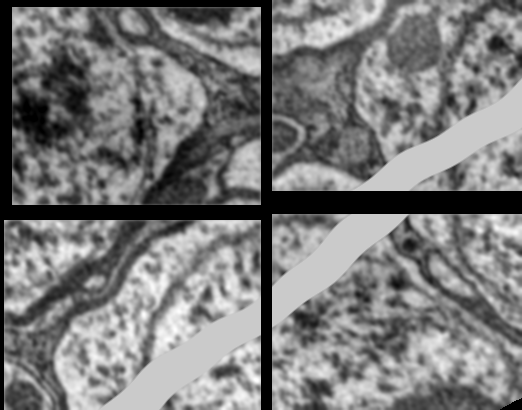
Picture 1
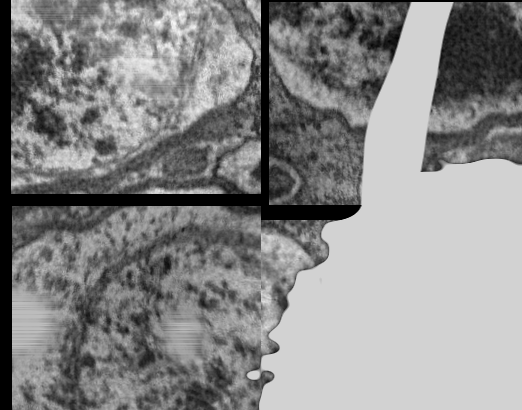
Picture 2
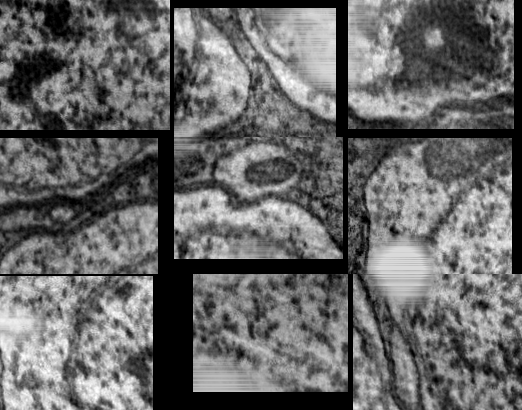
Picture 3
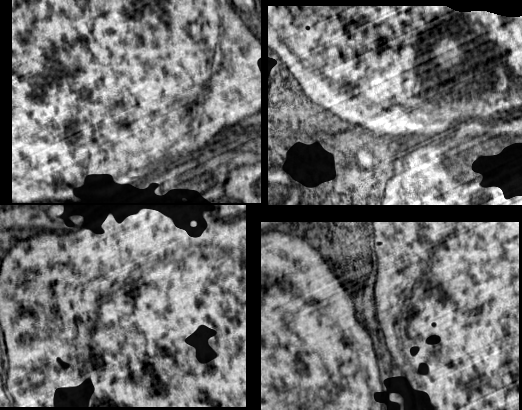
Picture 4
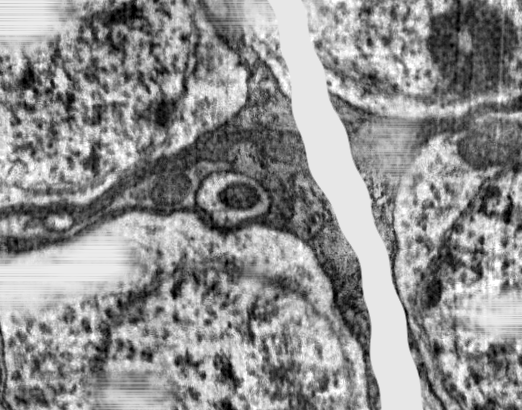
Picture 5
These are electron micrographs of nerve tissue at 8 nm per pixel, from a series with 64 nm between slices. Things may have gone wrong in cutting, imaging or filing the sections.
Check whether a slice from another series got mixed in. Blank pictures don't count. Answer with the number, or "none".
none

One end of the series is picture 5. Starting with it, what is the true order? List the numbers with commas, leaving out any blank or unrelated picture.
5, 4, 3, 2, 1

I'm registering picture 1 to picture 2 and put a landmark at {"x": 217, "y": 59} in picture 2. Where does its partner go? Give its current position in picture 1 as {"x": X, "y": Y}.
{"x": 167, "y": 96}

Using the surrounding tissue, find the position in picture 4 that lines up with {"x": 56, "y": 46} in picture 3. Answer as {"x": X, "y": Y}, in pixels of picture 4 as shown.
{"x": 73, "y": 51}

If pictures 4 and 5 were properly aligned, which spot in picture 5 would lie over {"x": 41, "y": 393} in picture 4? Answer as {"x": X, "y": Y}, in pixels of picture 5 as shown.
{"x": 37, "y": 402}

